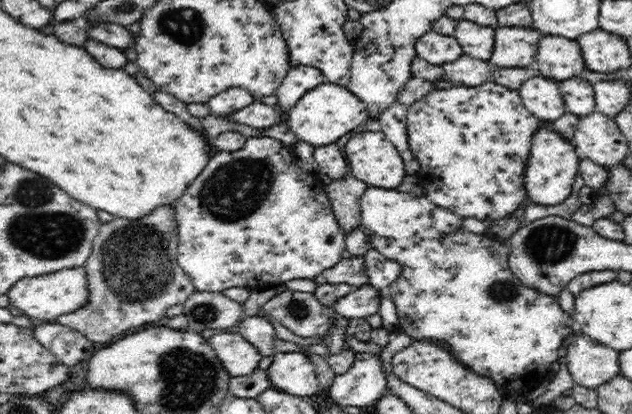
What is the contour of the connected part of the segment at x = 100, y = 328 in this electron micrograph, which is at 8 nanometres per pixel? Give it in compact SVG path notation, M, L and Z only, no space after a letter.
M173 206L159 207L159 209L155 209L149 217L143 217L141 219L136 219L135 221L131 221L127 218L113 218L113 221L111 222L102 223L97 237L93 240L91 255L83 265L85 270L87 270L87 282L89 282L88 288L90 296L88 302L82 308L76 309L73 313L66 313L65 315L59 316L56 319L56 322L83 334L87 339L89 339L89 341L99 344L108 344L108 342L113 341L113 339L119 339L119 337L129 335L129 333L133 333L133 331L137 332L137 327L141 327L143 329L145 325L149 325L149 323L152 325L164 323L167 318L165 311L167 311L169 307L177 305L177 303L183 304L187 297L196 290L191 284L187 273L185 273L178 264L177 249L177 224L175 223L175 211Z

